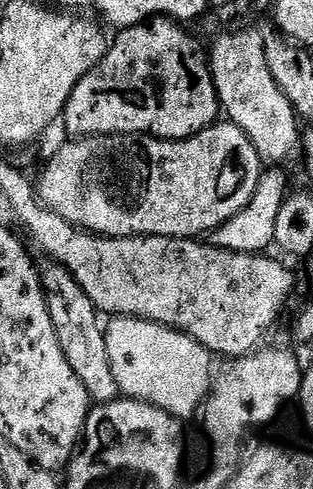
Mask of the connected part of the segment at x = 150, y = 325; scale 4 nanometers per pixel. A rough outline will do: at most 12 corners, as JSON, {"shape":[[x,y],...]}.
{"shape":[[139,317],[105,326],[123,398],[179,419],[212,384],[212,354]]}

